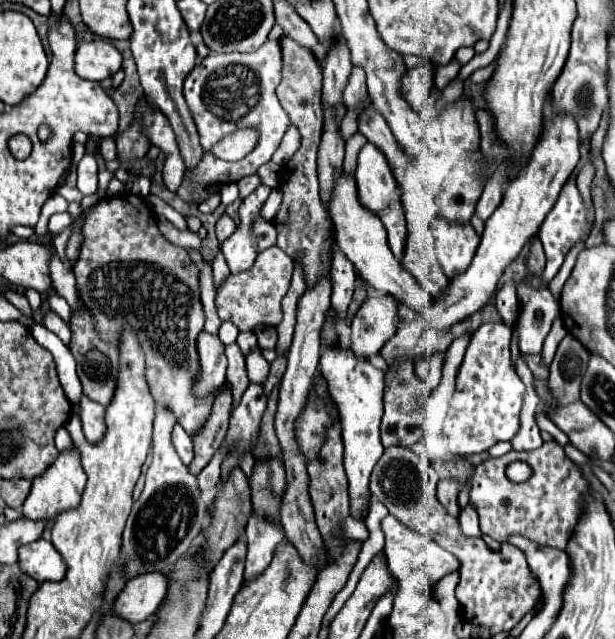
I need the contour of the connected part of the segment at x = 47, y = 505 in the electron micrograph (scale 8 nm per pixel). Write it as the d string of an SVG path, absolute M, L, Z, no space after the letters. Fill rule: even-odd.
M73 445L69 451L61 451L59 457L47 467L47 471L33 479L31 493L23 503L23 515L27 519L33 519L33 521L39 521L39 519L51 521L59 513L77 507L79 501L81 501L85 481L87 481L87 475L85 475L83 467L81 467L81 451Z

